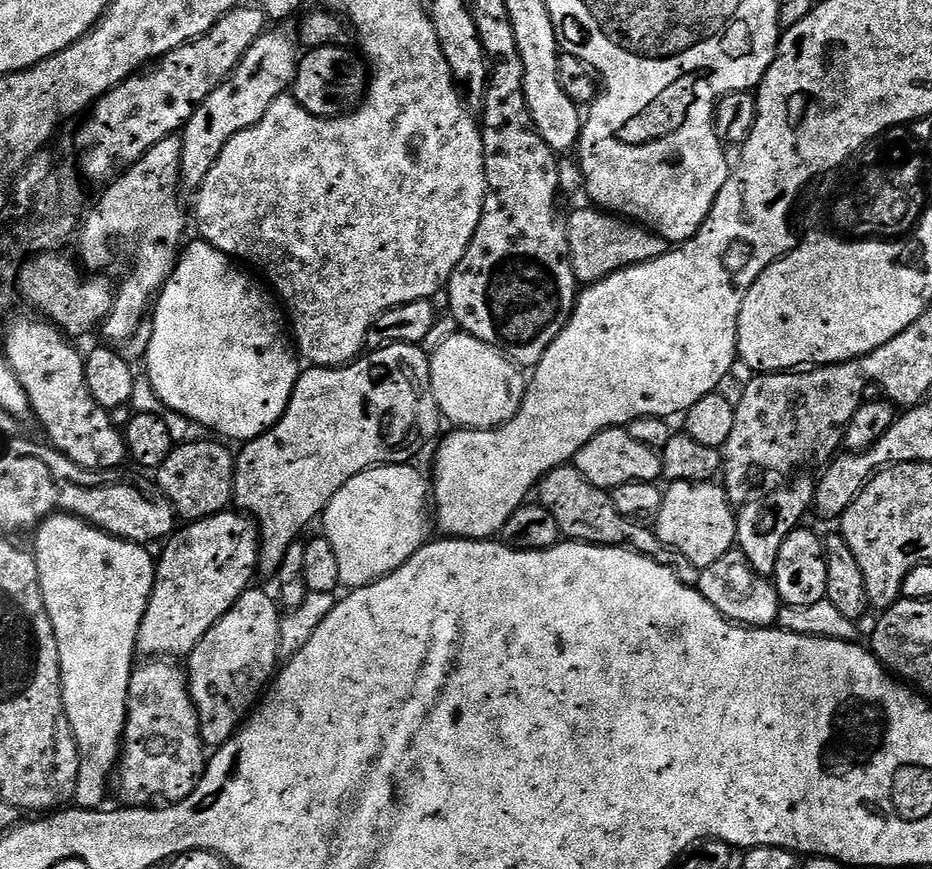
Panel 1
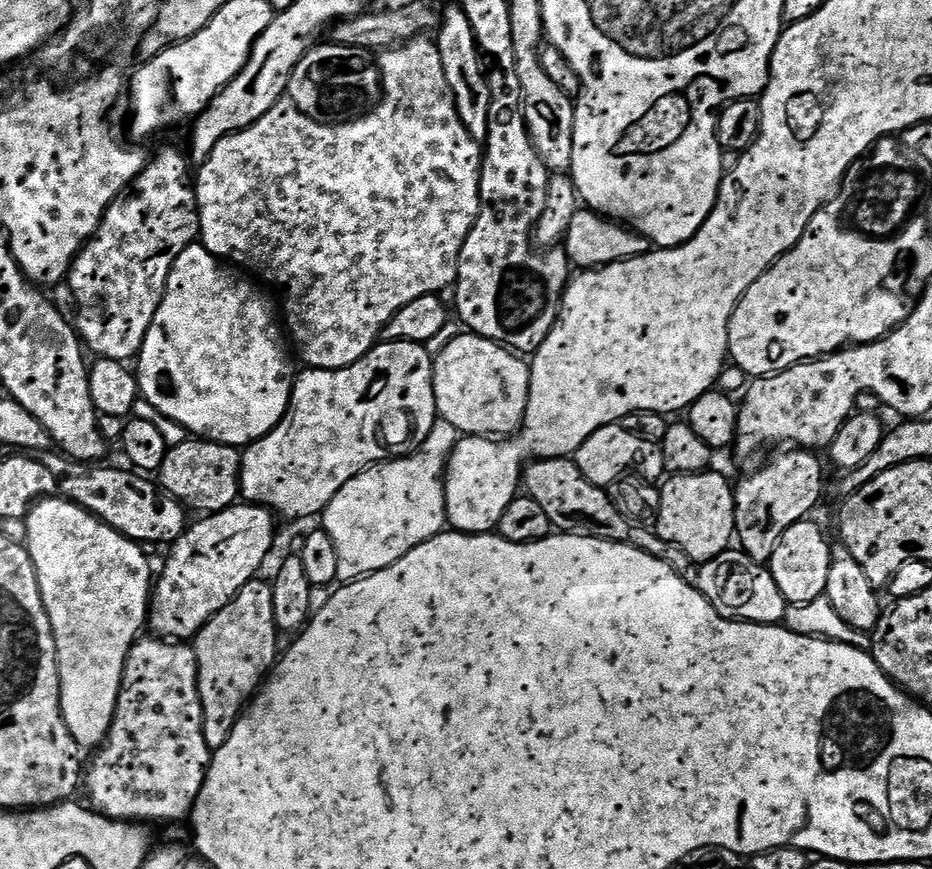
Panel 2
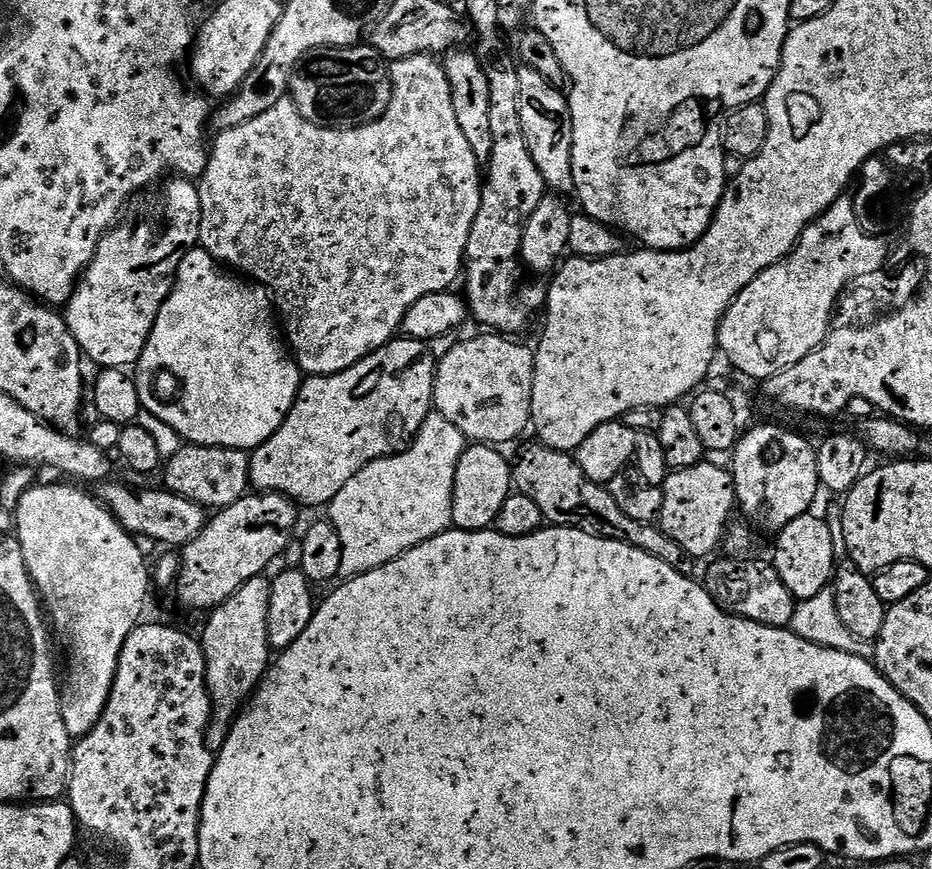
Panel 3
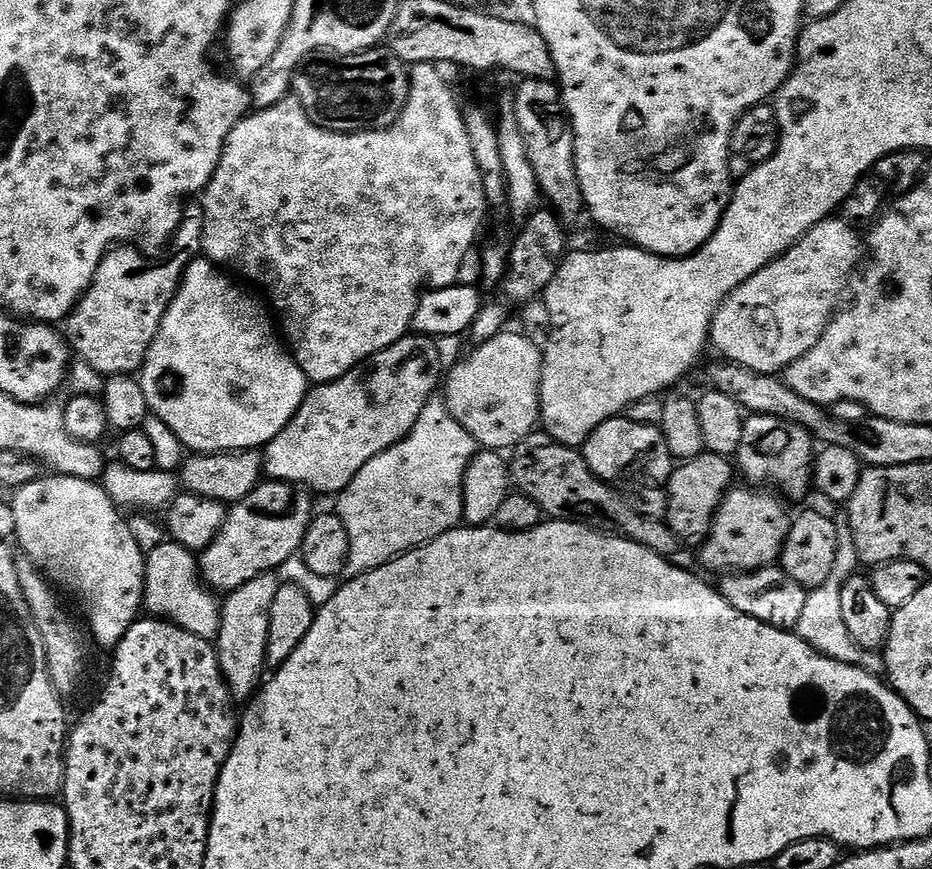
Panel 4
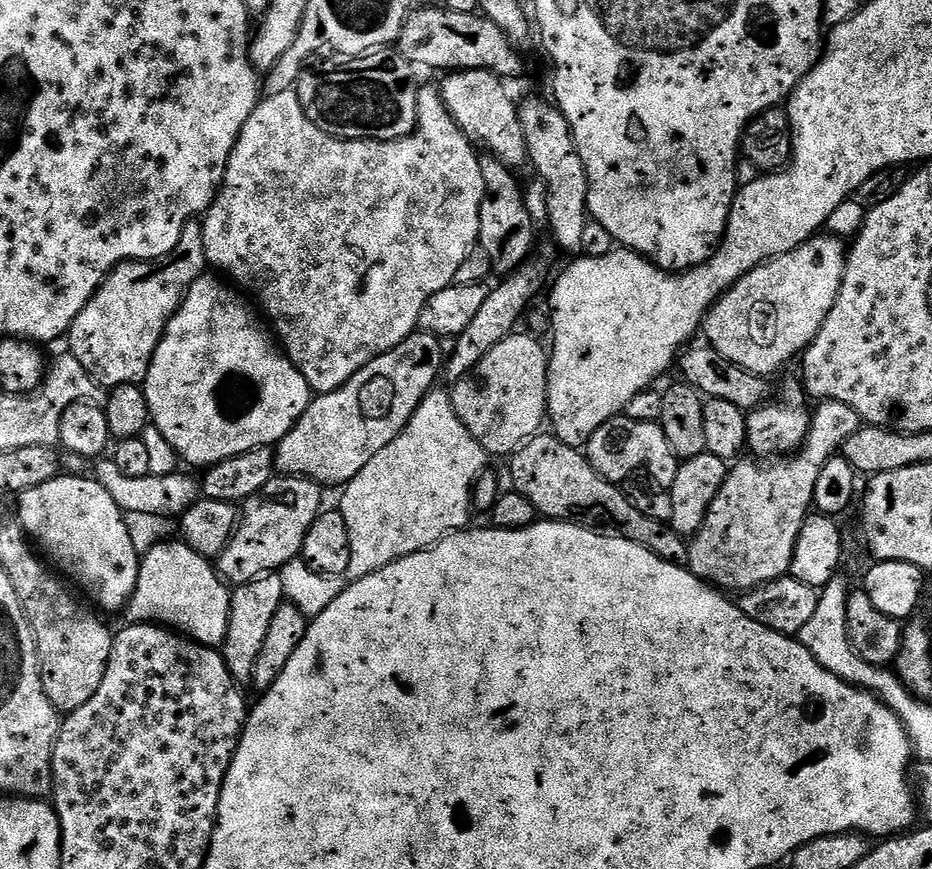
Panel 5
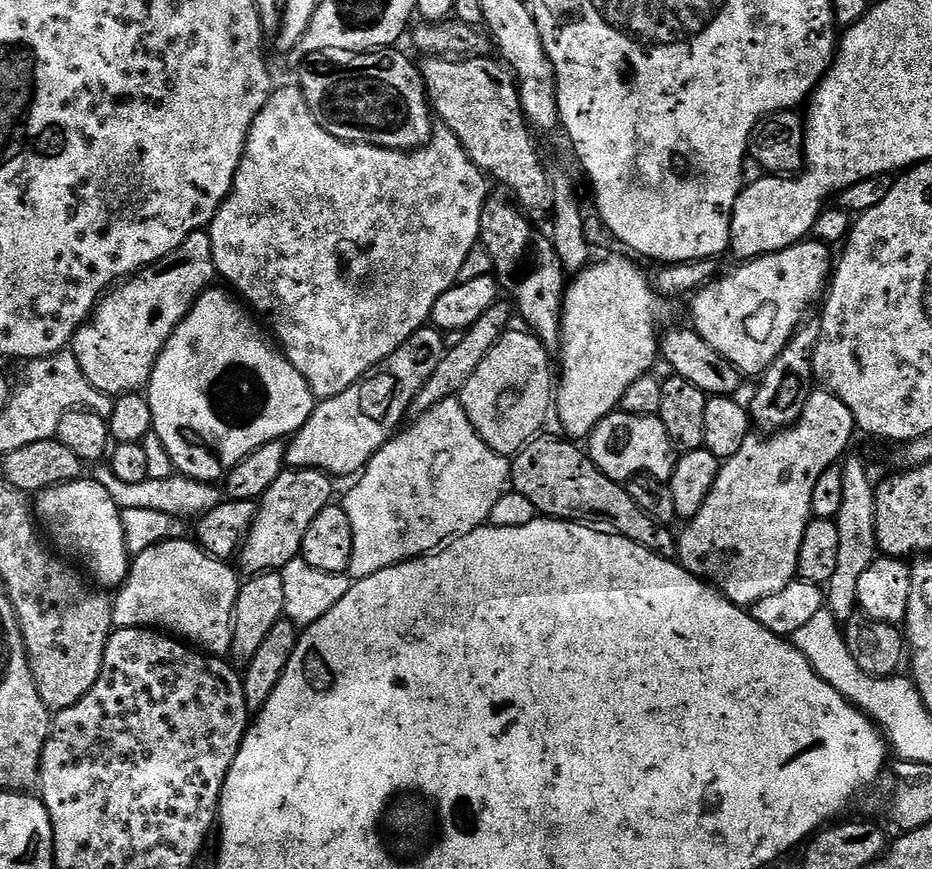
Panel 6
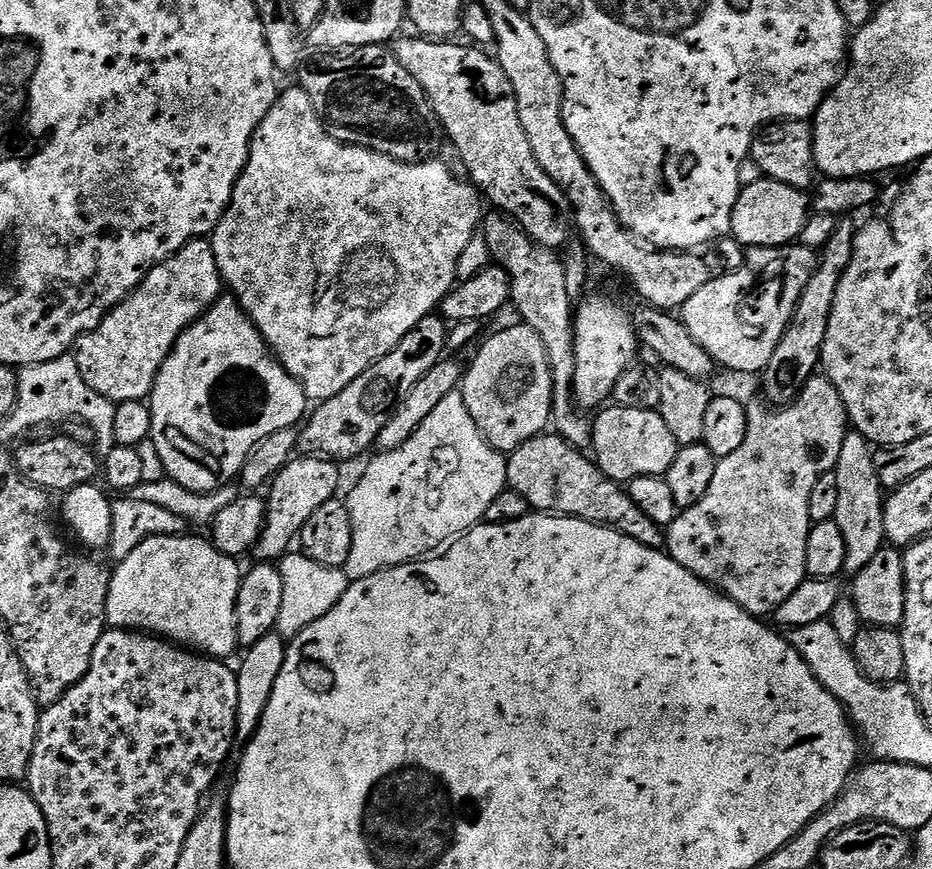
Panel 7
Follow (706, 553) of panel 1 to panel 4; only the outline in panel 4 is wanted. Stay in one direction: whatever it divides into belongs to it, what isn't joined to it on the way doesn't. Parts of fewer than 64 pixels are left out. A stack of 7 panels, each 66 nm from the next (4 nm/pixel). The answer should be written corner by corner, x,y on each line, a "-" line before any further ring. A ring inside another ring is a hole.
706,450
693,460
683,461
677,468
680,469
666,481
668,490
666,522
672,527
674,534
678,534
680,540
703,542
712,533
712,523
716,520
716,511
720,509
724,495
733,487
733,465
730,463
729,457
719,456

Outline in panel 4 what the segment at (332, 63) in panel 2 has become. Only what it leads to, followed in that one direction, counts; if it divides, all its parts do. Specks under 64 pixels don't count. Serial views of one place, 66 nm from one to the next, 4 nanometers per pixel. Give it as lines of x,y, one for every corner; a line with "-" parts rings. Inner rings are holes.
387,47
332,58
329,64
311,64
296,73
292,87
302,110
318,127
331,132
366,132
398,122
410,90
410,72

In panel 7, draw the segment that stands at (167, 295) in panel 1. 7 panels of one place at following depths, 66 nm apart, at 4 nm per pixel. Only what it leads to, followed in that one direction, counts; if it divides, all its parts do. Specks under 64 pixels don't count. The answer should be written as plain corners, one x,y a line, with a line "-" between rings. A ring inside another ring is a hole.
224,294
182,333
172,347
171,354
158,370
150,407
150,439
157,447
167,479
186,486
186,490
218,492
239,477
250,454
266,438
270,438
270,434
296,428
305,419
310,401
302,386
276,359
264,335
240,307
236,297

